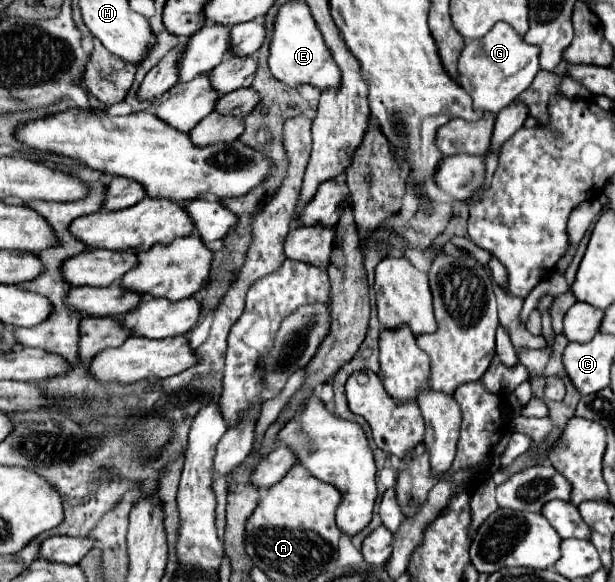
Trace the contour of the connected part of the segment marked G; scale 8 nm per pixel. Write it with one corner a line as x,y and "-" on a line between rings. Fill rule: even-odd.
497,22
481,40
467,42
459,58
459,84
473,98
473,108
499,114
517,96
527,90
539,72
539,48
523,42
523,38
507,24

